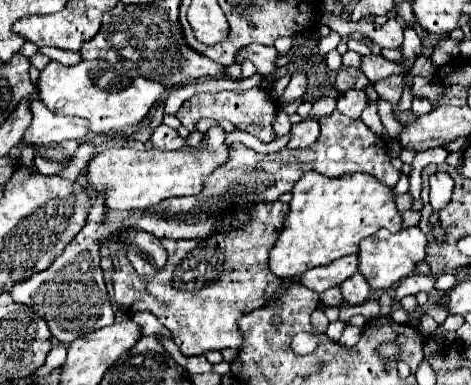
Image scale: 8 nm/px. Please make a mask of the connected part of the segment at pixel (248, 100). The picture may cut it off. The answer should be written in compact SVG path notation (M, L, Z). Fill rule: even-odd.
M251 88L251 90L235 90L219 94L195 94L179 108L175 116L189 132L197 130L195 126L201 118L213 118L213 120L229 120L237 130L249 132L257 136L261 142L273 142L277 138L273 130L273 120L277 116L277 102L267 88Z

